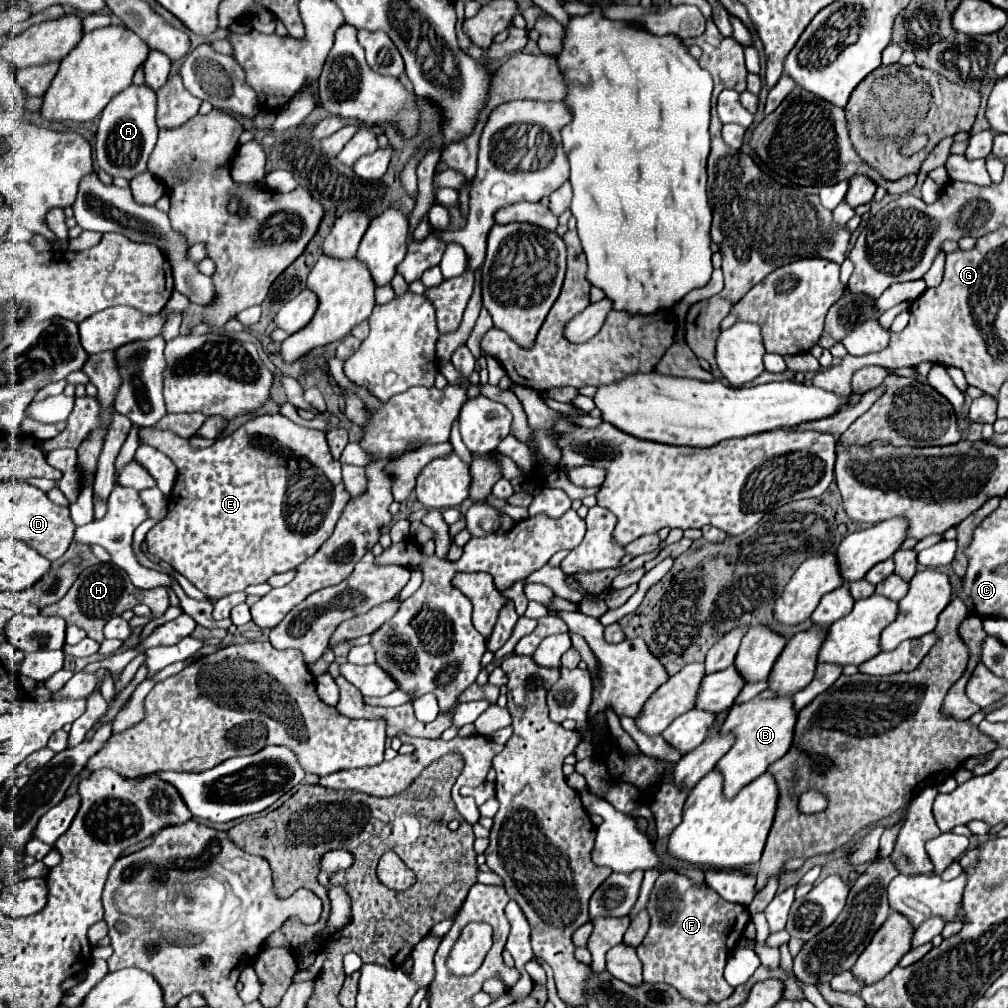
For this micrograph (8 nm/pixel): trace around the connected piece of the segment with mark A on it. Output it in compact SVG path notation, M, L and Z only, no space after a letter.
M129 85L125 91L117 93L109 101L99 119L95 145L99 167L105 169L109 175L117 175L127 181L145 173L149 155L157 141L157 131L159 127L155 123L155 93L147 89L147 85Z

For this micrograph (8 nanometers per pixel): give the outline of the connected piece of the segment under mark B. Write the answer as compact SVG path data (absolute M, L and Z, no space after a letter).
M755 697L751 701L737 703L731 707L727 719L721 725L721 731L723 733L733 731L737 741L731 747L731 751L723 755L717 763L717 769L725 777L723 793L729 799L735 797L741 787L763 775L771 763L775 763L789 751L793 741L795 721L797 721L797 711L793 709L793 697L775 697L775 699Z

